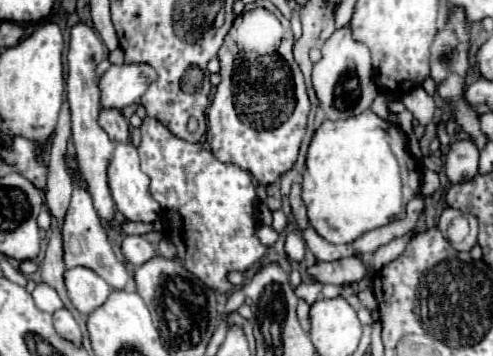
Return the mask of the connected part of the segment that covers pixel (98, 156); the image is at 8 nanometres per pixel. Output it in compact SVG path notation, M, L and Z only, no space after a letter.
M76 25L70 35L70 49L68 49L68 79L66 79L66 97L70 103L72 113L72 139L76 145L76 161L82 169L84 179L88 181L88 191L92 195L94 207L100 215L102 225L108 225L108 221L114 215L114 201L108 189L106 181L106 167L114 153L114 143L110 143L106 131L98 125L98 113L100 113L100 91L98 91L98 75L96 65L106 57L106 47L102 39L96 35L94 29L86 25Z

